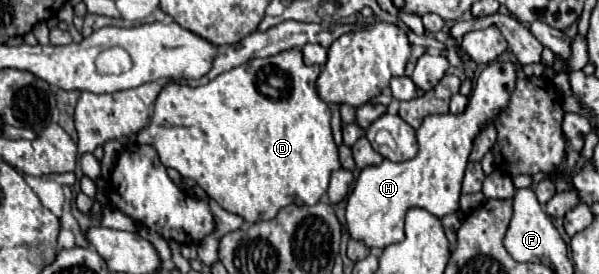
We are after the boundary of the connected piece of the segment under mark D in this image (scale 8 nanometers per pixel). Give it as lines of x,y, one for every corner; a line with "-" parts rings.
292,48
292,50
284,50
276,56
268,56
268,58
254,58
238,68
232,68
220,76
216,76
214,80
210,80
204,86
198,88
190,88
190,86
180,86
174,82
168,82
162,92
158,94
158,100
154,102
154,114
150,118
148,128
138,132
138,144
152,144
158,150
158,156
162,160
162,164
166,168
174,168
178,170
184,178
194,180
212,200
216,200
226,212
238,214
242,216
246,222
254,224
260,220
268,220
274,218
278,214
280,208
288,206
288,204
296,204
296,206
312,206
316,202
322,200
322,196
328,190
328,180
332,170
340,168
340,160
338,160
338,148
334,144
332,138
332,128
330,128
330,108
328,104
316,94
316,78
320,76
320,66
306,66
302,62
302,52

